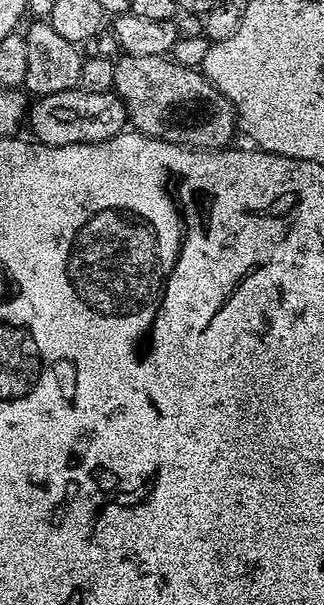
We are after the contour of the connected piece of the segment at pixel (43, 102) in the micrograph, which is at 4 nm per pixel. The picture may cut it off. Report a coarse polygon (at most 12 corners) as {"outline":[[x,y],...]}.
{"outline":[[112,90],[45,94],[26,115],[47,146],[105,142],[128,113]]}

